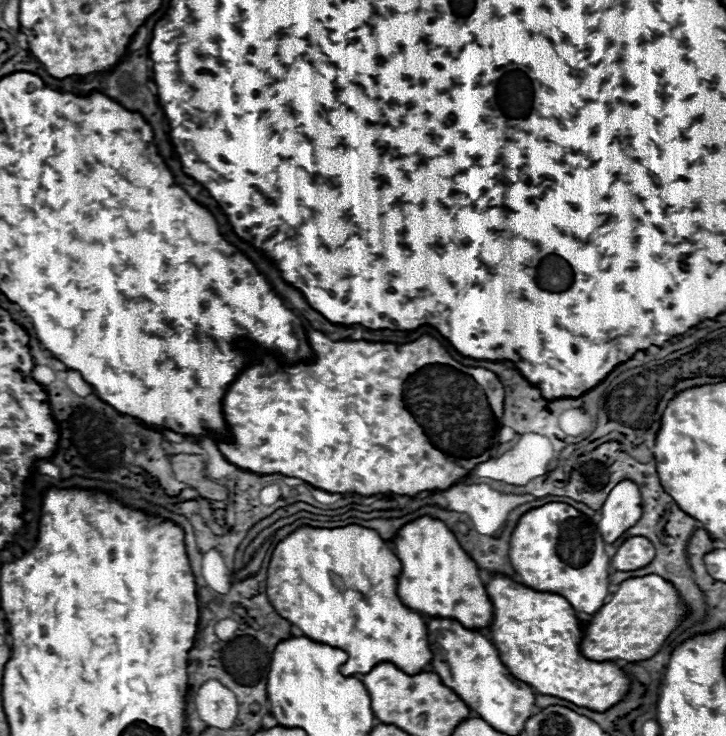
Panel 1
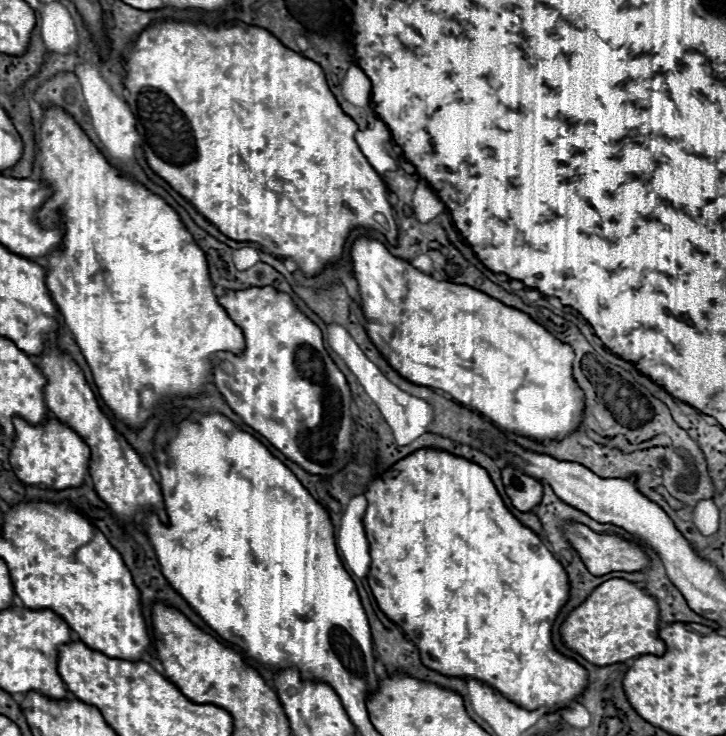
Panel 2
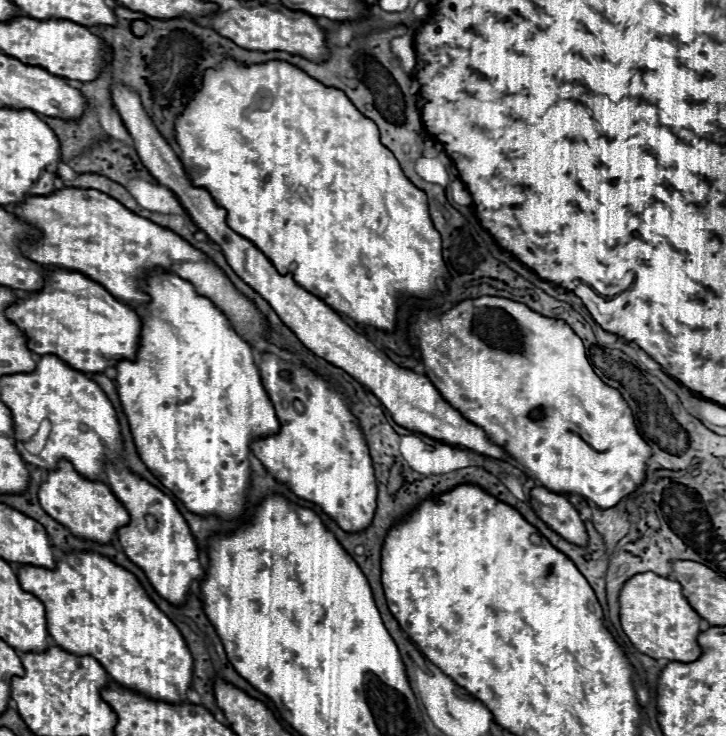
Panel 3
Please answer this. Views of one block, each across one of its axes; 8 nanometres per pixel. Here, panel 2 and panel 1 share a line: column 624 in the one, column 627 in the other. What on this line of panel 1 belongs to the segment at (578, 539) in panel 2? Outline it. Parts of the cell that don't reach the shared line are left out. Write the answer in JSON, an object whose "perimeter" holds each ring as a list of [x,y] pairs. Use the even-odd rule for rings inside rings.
{"perimeter":[[[634,536],[628,538],[618,550],[616,556],[612,558],[612,568],[620,572],[630,572],[630,570],[640,570],[646,564],[652,562],[656,550],[652,542],[644,536]]]}

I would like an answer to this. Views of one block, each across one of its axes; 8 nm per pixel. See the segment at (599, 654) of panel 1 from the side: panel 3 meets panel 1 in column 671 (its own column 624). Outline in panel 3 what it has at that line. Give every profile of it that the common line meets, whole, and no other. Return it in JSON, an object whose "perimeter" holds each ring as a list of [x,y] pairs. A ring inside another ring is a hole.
{"perimeter":[[[654,572],[634,574],[622,586],[618,602],[622,630],[638,652],[650,658],[666,658],[676,662],[692,662],[700,656],[700,648],[696,642],[696,636],[700,632],[700,616],[682,596],[682,588],[678,582],[662,578]]]}

